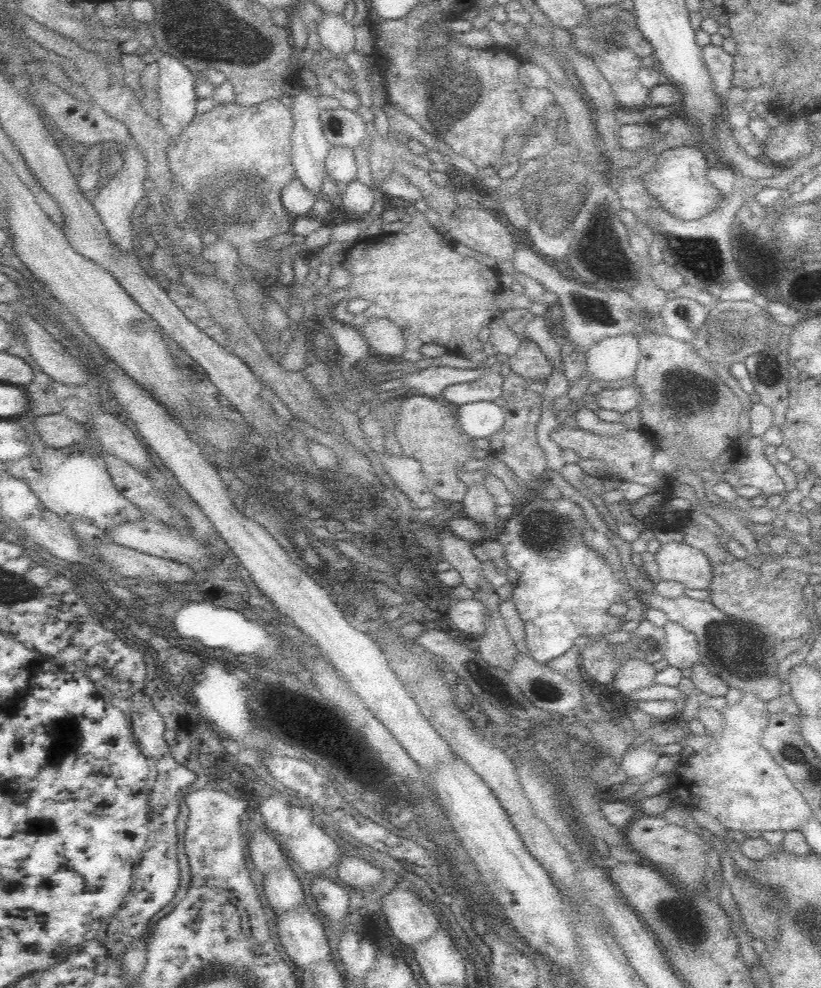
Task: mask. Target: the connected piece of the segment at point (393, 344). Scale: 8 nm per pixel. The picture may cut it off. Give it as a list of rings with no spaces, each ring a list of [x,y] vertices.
[[[371,318],[360,329],[366,342],[378,354],[398,356],[400,358],[401,354],[406,350],[404,332],[388,319]]]

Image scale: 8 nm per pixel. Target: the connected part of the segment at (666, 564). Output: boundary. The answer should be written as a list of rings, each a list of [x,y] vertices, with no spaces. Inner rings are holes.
[[[671,541],[654,554],[661,580],[681,582],[684,588],[708,589],[713,575],[708,557],[685,541]]]

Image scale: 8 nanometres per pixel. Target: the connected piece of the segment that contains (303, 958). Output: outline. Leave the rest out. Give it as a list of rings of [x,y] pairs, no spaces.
[[[300,904],[298,908],[276,912],[275,915],[280,942],[298,968],[303,970],[312,962],[328,958],[330,947],[324,934],[324,926],[308,910],[308,906]]]

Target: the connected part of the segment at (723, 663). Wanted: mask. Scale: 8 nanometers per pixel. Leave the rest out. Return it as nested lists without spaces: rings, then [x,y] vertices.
[[[651,592],[647,593],[642,603],[645,607],[662,610],[668,621],[679,623],[686,631],[693,633],[700,647],[699,663],[719,676],[729,688],[756,694],[769,704],[775,703],[785,691],[776,671],[784,651],[774,643],[774,638],[766,637],[760,627],[724,615],[720,608],[712,604],[711,597],[700,601],[685,594],[678,598],[664,598]]]

